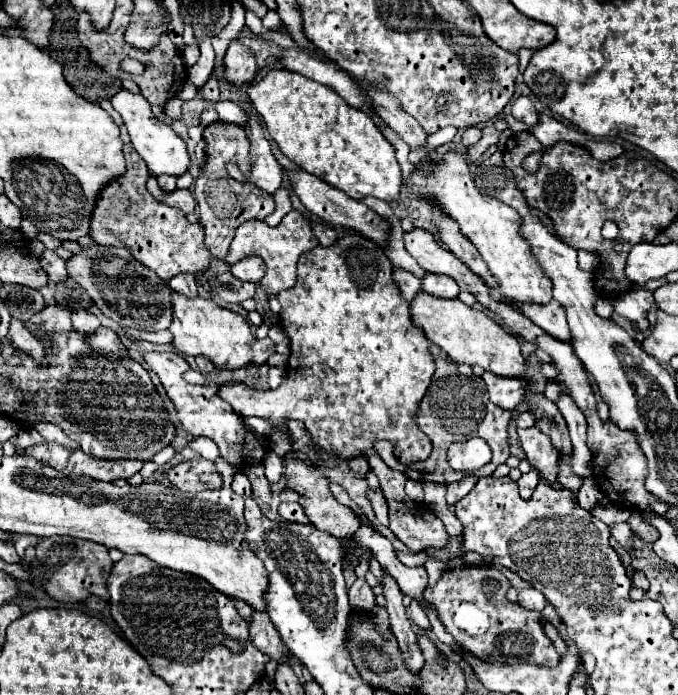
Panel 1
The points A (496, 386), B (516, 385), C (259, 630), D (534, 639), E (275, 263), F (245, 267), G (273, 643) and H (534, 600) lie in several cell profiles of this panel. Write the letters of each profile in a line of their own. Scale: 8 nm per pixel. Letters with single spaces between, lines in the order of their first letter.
A B
C G
D
E
F
H

